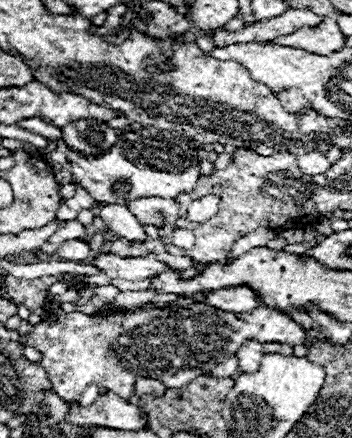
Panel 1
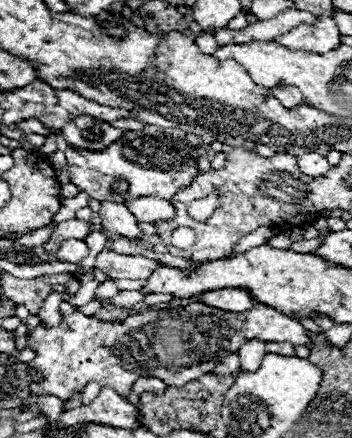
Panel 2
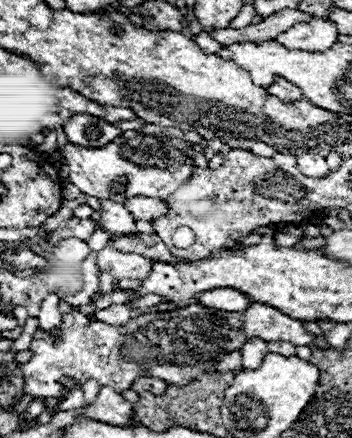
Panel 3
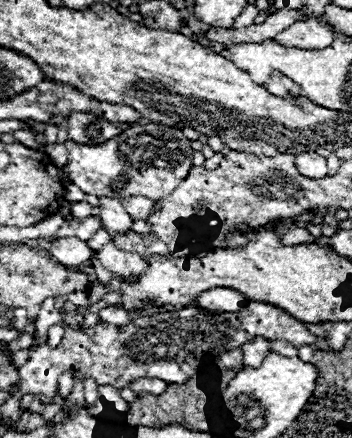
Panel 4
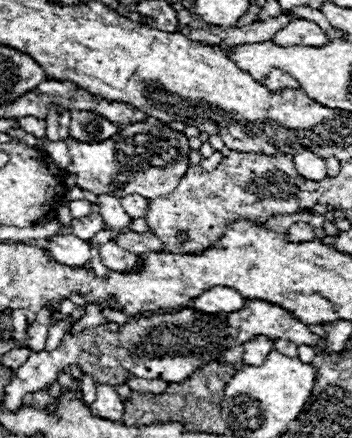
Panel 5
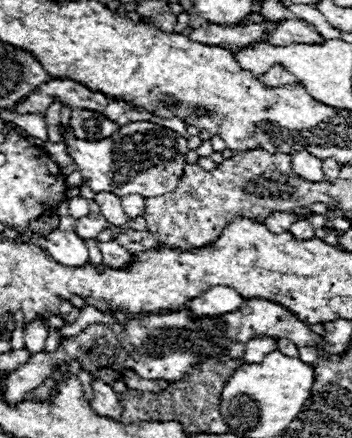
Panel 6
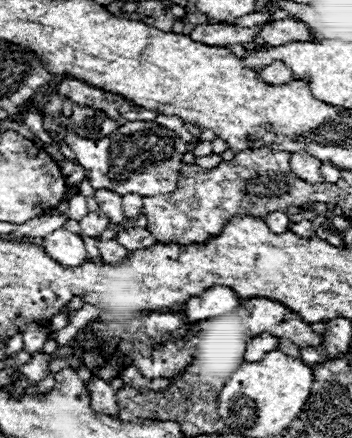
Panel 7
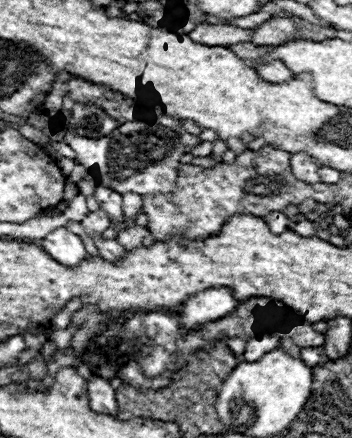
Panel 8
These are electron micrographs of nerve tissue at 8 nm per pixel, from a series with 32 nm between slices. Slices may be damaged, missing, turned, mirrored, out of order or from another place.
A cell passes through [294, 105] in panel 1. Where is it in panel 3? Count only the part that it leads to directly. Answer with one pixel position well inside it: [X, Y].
[285, 91]

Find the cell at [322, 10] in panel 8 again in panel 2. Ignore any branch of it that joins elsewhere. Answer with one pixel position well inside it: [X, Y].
[350, 24]

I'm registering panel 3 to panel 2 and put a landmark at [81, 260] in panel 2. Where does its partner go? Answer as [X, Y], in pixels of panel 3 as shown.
[81, 260]

